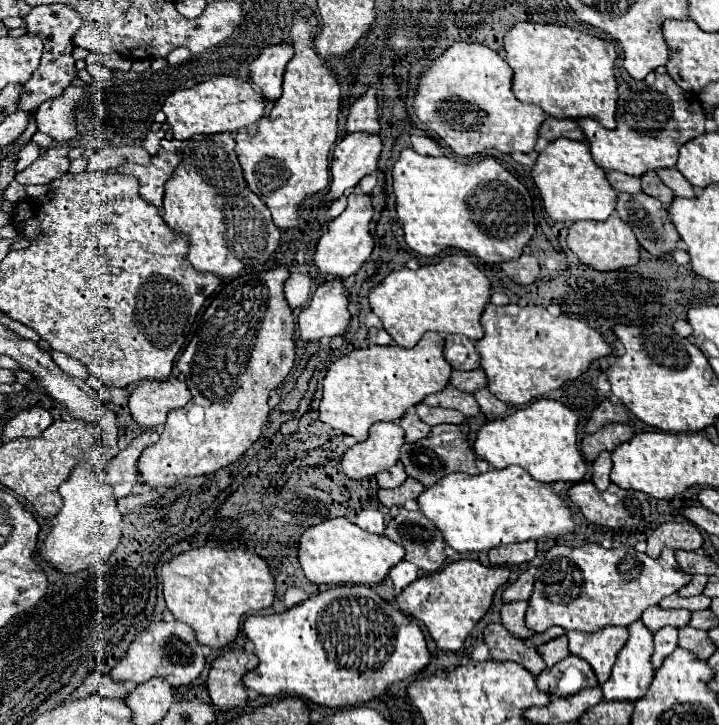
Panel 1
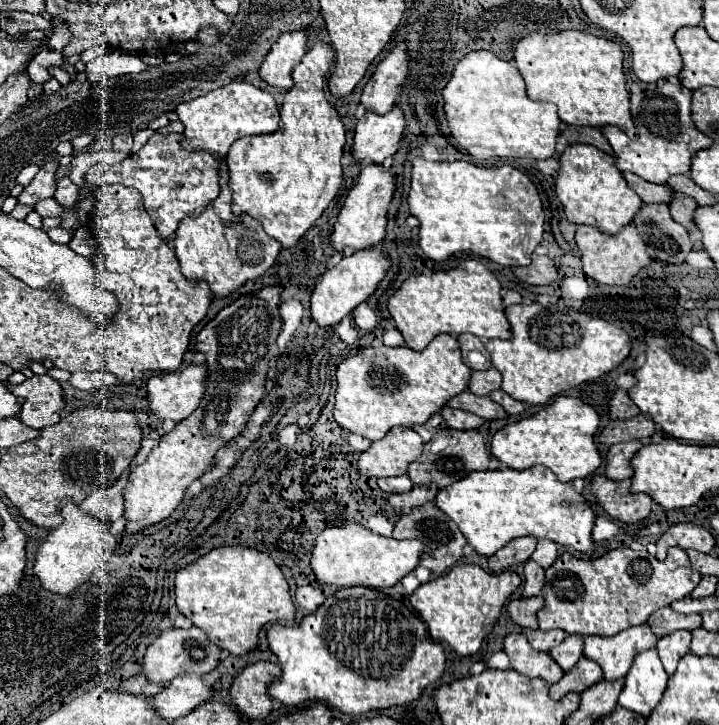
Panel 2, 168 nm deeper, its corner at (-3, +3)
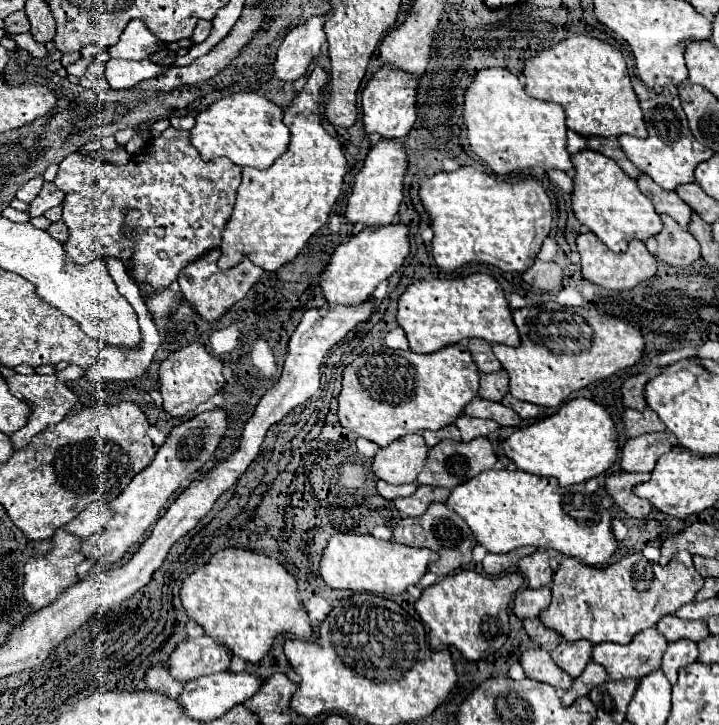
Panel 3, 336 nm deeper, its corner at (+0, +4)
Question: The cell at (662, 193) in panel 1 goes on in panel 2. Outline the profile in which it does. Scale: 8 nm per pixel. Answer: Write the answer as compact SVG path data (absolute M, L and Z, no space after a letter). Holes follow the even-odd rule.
M671 191L671 193L673 193L671 203L669 203L671 217L673 217L677 223L681 223L685 229L693 231L693 229L695 229L695 225L693 225L691 217L693 217L693 211L695 211L697 203L695 203L691 197L687 197L687 195L679 193L679 191Z

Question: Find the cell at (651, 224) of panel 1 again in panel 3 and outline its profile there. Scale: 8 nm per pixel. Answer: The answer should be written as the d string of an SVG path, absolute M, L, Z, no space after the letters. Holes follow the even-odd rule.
M662 216L662 220L664 220L664 228L656 236L658 242L656 256L676 268L684 268L696 262L700 258L700 244L696 242L696 238L670 216Z

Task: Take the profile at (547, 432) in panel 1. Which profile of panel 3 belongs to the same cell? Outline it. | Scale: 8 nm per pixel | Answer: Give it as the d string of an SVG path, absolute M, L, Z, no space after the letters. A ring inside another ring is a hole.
M588 398L566 402L554 416L516 430L504 442L506 456L524 472L554 476L562 486L580 484L604 474L618 458L618 432L612 416Z

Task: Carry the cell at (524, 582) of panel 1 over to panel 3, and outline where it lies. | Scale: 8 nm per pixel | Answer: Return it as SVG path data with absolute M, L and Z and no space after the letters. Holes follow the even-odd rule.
M544 548L536 550L532 556L524 556L518 564L520 572L526 576L528 586L530 588L540 588L540 586L548 586L552 582L552 568L548 562L548 556L544 552Z

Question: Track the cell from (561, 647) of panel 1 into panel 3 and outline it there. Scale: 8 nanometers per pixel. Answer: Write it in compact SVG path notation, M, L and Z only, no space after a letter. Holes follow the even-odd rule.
M576 640L576 642L562 642L554 652L552 660L568 672L572 678L578 678L586 664L592 660L592 644L588 640Z

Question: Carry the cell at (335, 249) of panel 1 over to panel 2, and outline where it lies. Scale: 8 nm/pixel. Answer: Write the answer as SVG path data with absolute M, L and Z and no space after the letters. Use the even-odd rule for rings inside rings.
M365 165L363 171L359 173L359 179L355 187L349 191L339 217L333 225L331 233L331 245L335 251L345 253L345 251L363 251L377 247L383 237L385 237L385 225L387 225L387 207L393 199L395 191L395 181L391 171L383 171L381 165Z

